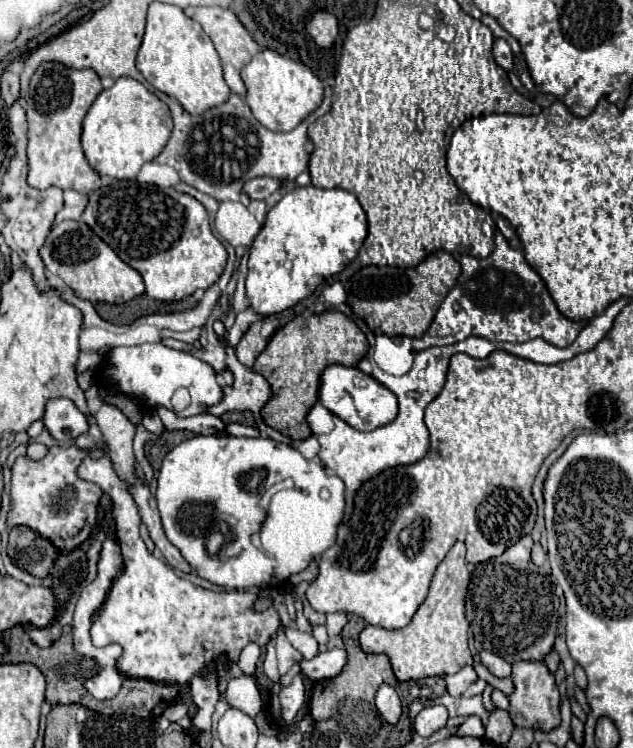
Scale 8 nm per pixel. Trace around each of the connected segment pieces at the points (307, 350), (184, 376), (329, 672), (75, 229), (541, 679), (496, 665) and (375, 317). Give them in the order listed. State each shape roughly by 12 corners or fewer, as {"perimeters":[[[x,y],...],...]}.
{"perimeters":[[[343,312],[295,316],[255,360],[273,390],[267,424],[309,438],[329,364],[369,342]],[[163,344],[113,348],[103,382],[183,416],[223,400],[211,364]],[[345,648],[301,662],[311,680],[337,676],[347,664]],[[83,222],[53,226],[49,272],[81,298],[125,304],[145,292]],[[515,662],[515,726],[561,724],[559,690],[545,662]],[[483,650],[481,662],[497,678],[511,676],[511,664]],[[445,250],[365,266],[347,302],[375,334],[421,338],[459,274]]]}

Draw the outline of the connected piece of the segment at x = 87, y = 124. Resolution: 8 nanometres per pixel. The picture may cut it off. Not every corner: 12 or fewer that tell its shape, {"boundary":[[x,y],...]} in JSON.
{"boundary":[[133,78],[83,120],[89,164],[131,180],[173,130],[165,102]]}

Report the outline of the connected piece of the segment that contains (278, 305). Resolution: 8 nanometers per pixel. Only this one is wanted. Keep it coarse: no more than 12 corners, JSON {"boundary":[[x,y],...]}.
{"boundary":[[297,186],[251,246],[247,300],[295,306],[367,238],[347,190]]}

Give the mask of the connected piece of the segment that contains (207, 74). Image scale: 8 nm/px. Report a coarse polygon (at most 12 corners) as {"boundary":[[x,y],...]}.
{"boundary":[[153,2],[137,68],[189,114],[231,90],[203,28]]}

